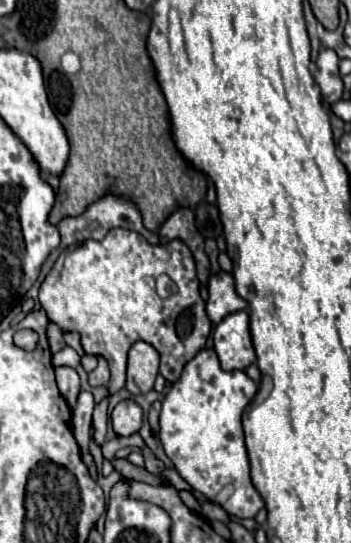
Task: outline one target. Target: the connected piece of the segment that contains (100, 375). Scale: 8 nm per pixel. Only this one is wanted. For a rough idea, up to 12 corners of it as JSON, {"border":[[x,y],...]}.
{"border":[[98,356],[98,366],[88,374],[90,386],[106,386],[108,362]]}

